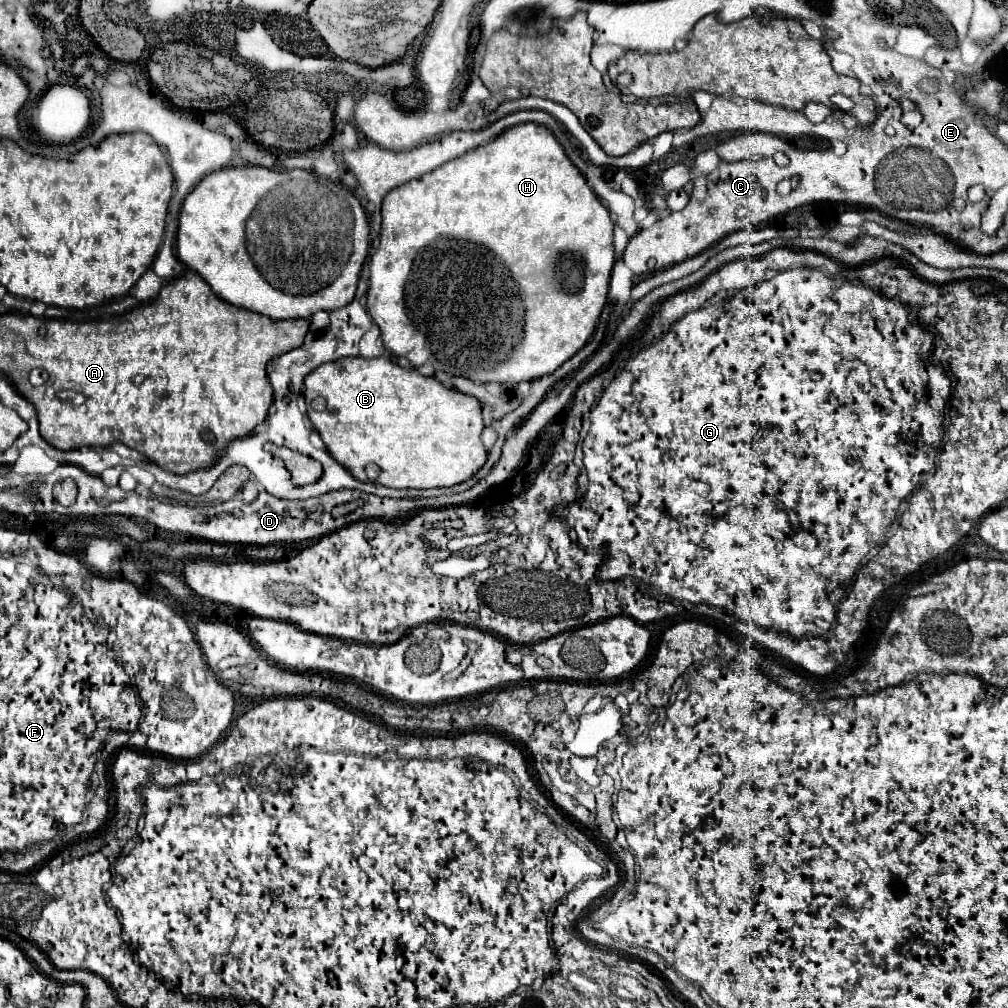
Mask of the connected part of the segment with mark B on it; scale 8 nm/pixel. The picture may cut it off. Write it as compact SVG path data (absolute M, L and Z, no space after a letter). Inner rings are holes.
M346 357L336 363L318 367L304 381L304 399L308 405L308 417L314 429L322 435L330 455L358 479L364 479L364 467L368 463L376 463L382 469L376 483L384 487L452 487L468 481L474 473L478 473L478 469L482 469L488 459L488 451L480 441L484 429L480 401L456 389L444 387L434 377L404 369L386 357ZM316 399L324 401L322 409L314 407Z

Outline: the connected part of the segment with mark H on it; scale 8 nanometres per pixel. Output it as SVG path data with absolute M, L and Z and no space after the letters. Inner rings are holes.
M522 123L518 127L510 127L506 133L502 133L488 145L466 151L464 155L444 163L442 167L436 167L434 171L392 189L384 197L380 247L370 259L370 291L368 291L368 303L366 303L368 313L374 319L374 323L380 327L384 347L396 357L406 357L416 367L432 365L438 371L446 371L446 373L456 371L456 375L468 377L470 381L480 381L480 383L492 383L492 381L520 383L520 381L540 379L542 375L556 371L568 357L580 351L594 333L596 321L606 303L610 271L614 266L612 227L614 223L608 215L608 209L592 193L584 175L566 157L562 145L556 141L552 131L548 131L544 125L534 125L534 123L526 123L526 125ZM470 243L484 243L484 247L488 247L492 255L470 255ZM460 335L476 335L476 341L480 341L476 347L500 349L506 355L512 355L512 359L508 359L508 363L500 363L500 367L468 367L468 363L464 363L464 351L460 351Z

